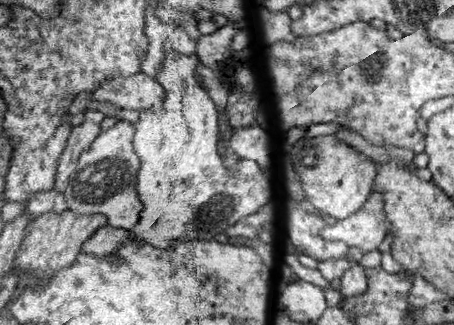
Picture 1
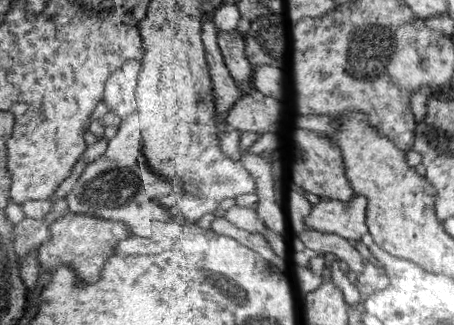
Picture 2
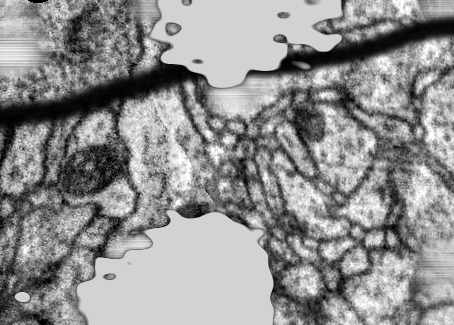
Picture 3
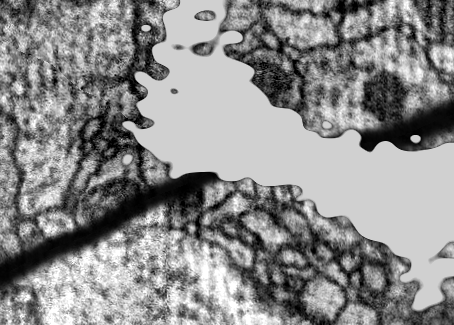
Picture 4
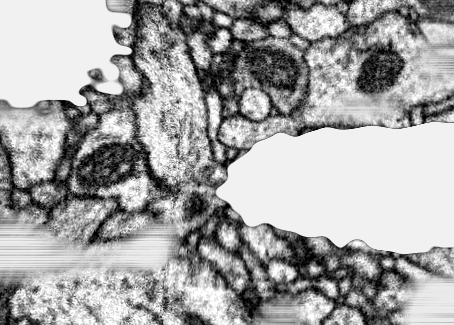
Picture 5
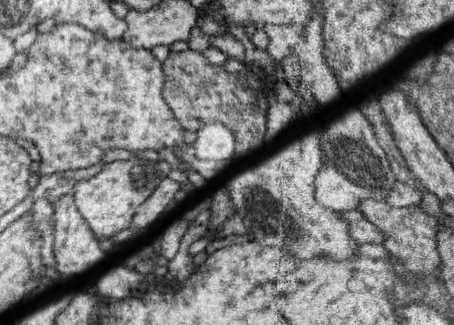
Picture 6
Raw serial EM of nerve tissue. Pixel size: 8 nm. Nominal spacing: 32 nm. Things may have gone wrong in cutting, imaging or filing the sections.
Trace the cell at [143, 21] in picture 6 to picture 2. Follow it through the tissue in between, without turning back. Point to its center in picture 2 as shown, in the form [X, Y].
[297, 3]

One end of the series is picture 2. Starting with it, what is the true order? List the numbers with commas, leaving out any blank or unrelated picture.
2, 5, 4, 1, 3, 6

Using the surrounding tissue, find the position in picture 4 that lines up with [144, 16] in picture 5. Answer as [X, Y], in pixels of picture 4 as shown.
[146, 38]

